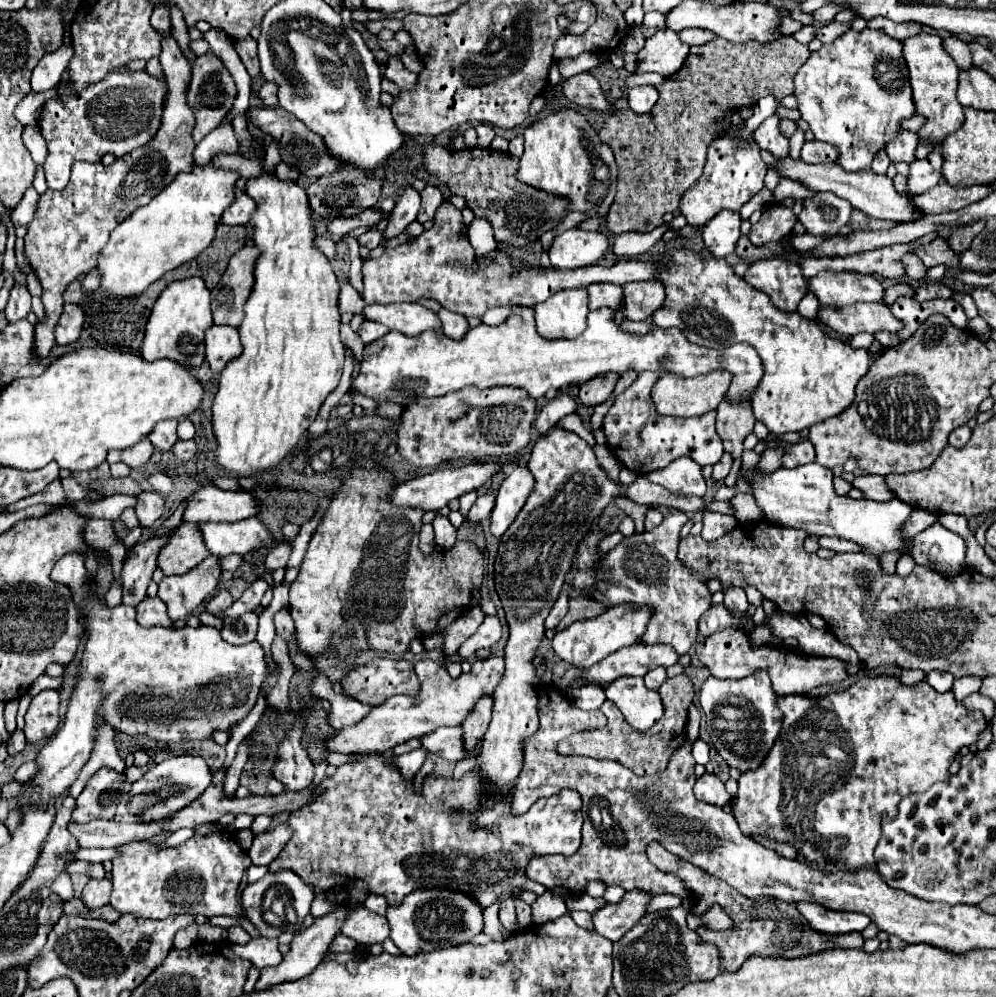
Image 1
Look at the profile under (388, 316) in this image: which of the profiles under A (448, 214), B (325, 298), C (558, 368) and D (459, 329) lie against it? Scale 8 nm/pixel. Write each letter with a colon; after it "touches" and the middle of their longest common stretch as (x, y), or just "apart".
A: touches (392, 302)
B: apart
C: touches (414, 336)
D: touches (440, 319)

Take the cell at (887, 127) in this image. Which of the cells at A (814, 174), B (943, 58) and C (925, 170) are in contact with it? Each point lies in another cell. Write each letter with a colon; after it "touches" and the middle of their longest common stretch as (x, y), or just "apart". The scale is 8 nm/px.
A: touches (850, 170)
B: touches (908, 78)
C: apart

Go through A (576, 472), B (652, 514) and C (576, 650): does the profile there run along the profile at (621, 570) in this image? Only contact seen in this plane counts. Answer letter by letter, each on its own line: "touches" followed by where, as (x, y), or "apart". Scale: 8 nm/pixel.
A: touches (684, 512)
B: touches (658, 524)
C: touches (637, 604)

